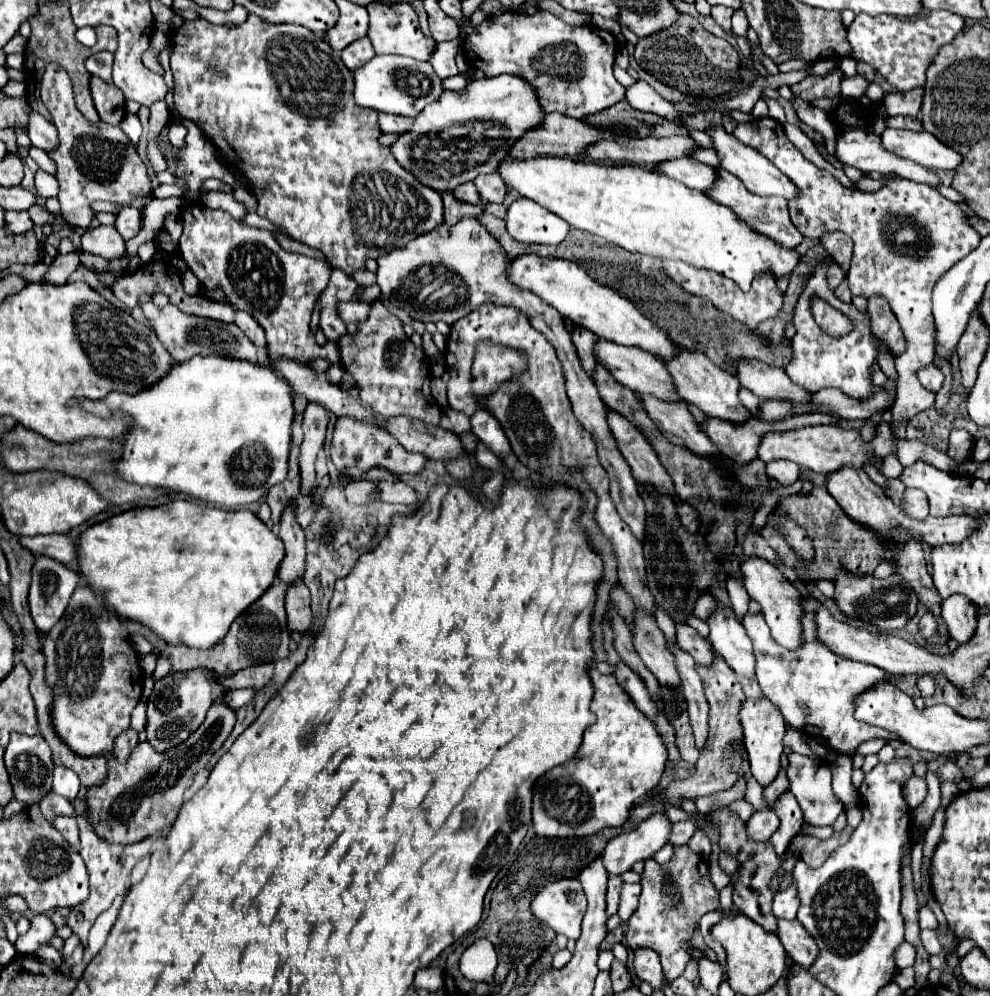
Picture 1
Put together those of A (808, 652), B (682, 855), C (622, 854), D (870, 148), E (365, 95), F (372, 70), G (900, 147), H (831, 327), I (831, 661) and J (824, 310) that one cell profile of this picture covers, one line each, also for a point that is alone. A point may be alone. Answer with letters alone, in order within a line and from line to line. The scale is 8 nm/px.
A I
B
C
D
E F
G
H J

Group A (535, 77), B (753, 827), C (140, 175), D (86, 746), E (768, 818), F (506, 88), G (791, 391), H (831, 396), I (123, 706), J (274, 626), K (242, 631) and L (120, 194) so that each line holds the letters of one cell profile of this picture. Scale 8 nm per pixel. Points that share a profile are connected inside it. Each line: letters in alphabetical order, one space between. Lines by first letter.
A
B E
C L
D I
F
G
H
J K

